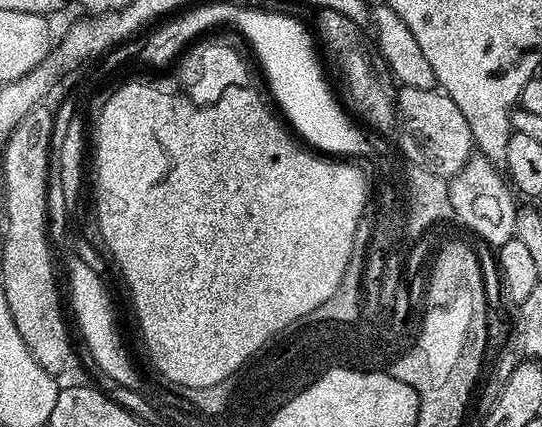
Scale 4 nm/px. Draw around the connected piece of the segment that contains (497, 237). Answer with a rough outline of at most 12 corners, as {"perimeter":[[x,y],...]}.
{"perimeter":[[472,155],[447,189],[454,219],[485,243],[516,239],[504,173]]}

